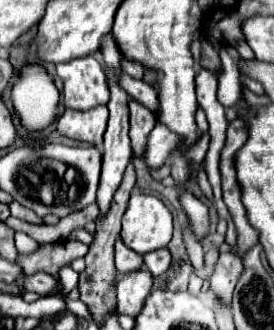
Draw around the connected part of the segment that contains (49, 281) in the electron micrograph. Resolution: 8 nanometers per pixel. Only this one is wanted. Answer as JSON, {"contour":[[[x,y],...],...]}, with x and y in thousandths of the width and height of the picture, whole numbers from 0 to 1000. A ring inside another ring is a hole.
{"contour":[[[131,824],[117,836],[80,830],[80,836],[88,836],[88,879],[124,879],[146,897],[168,897],[204,867],[204,842],[168,824]]]}

